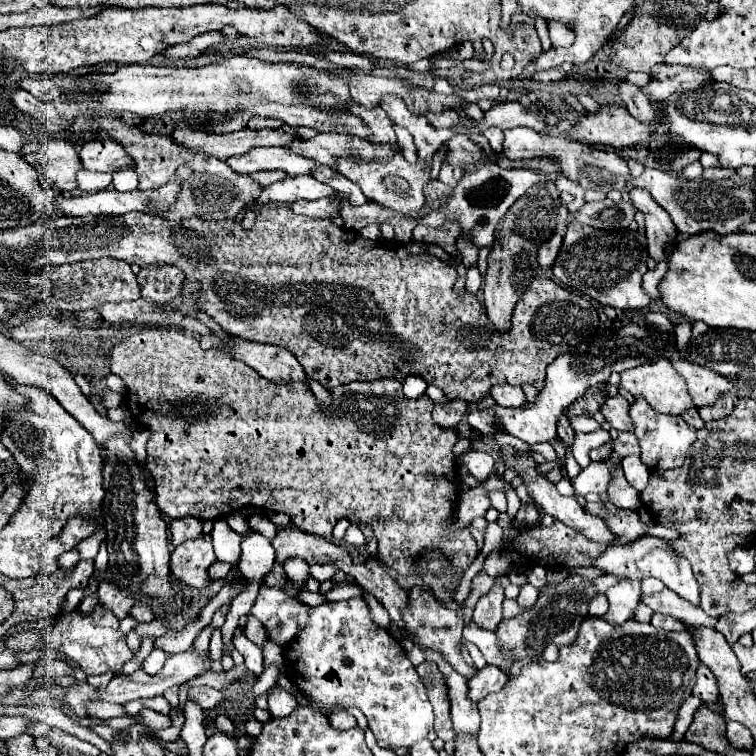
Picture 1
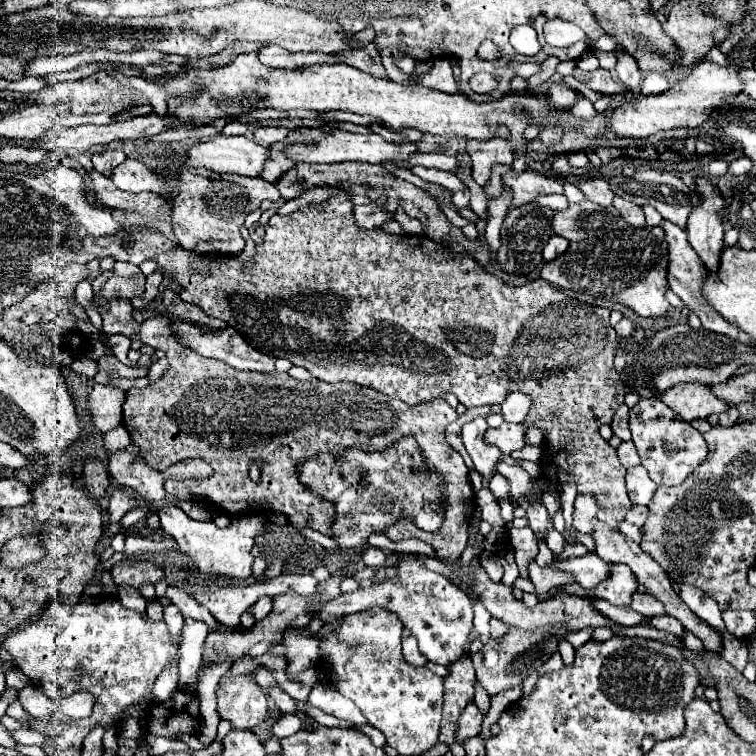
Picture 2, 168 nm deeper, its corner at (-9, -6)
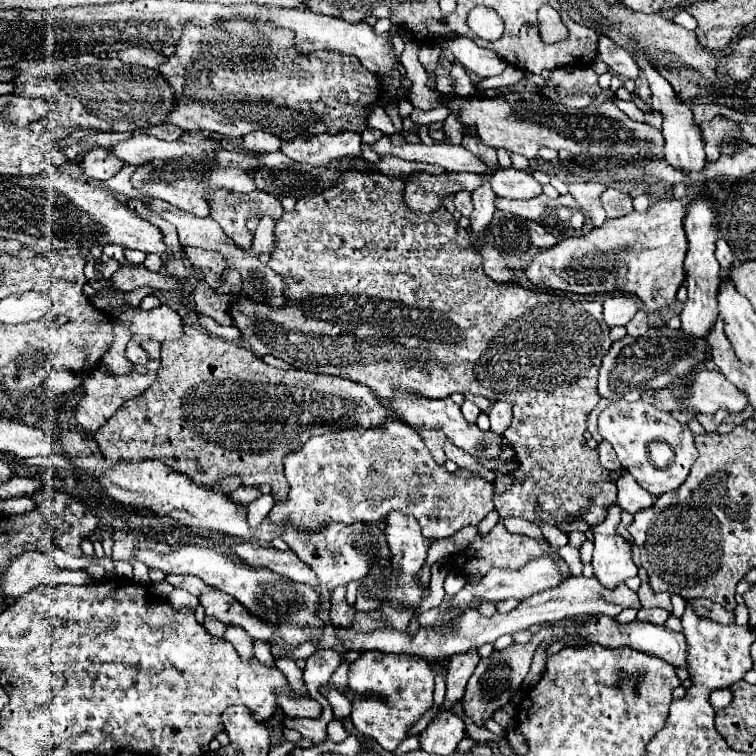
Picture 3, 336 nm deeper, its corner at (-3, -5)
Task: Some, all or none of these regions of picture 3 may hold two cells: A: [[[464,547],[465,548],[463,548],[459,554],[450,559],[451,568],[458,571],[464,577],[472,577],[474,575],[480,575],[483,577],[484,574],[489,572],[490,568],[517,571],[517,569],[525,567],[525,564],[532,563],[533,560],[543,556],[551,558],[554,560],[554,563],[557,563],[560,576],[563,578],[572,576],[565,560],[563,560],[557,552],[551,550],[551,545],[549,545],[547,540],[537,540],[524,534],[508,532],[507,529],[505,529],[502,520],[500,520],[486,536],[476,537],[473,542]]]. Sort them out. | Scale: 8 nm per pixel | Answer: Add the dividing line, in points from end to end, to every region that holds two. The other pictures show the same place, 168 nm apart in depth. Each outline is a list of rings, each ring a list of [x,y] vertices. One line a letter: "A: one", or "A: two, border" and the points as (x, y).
A: one

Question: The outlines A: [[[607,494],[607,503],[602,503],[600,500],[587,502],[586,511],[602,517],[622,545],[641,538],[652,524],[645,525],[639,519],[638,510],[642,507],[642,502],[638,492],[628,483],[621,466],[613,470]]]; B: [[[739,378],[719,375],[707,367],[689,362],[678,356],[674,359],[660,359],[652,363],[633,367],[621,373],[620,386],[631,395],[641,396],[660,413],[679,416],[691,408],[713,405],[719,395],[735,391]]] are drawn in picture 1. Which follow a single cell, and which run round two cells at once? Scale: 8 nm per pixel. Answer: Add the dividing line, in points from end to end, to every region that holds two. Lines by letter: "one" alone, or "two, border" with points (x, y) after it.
A: two, border (608, 502), (611, 502), (617, 508), (635, 509), (637, 511)
B: two, border (671, 360), (673, 368), (685, 381), (686, 390), (695, 407)

